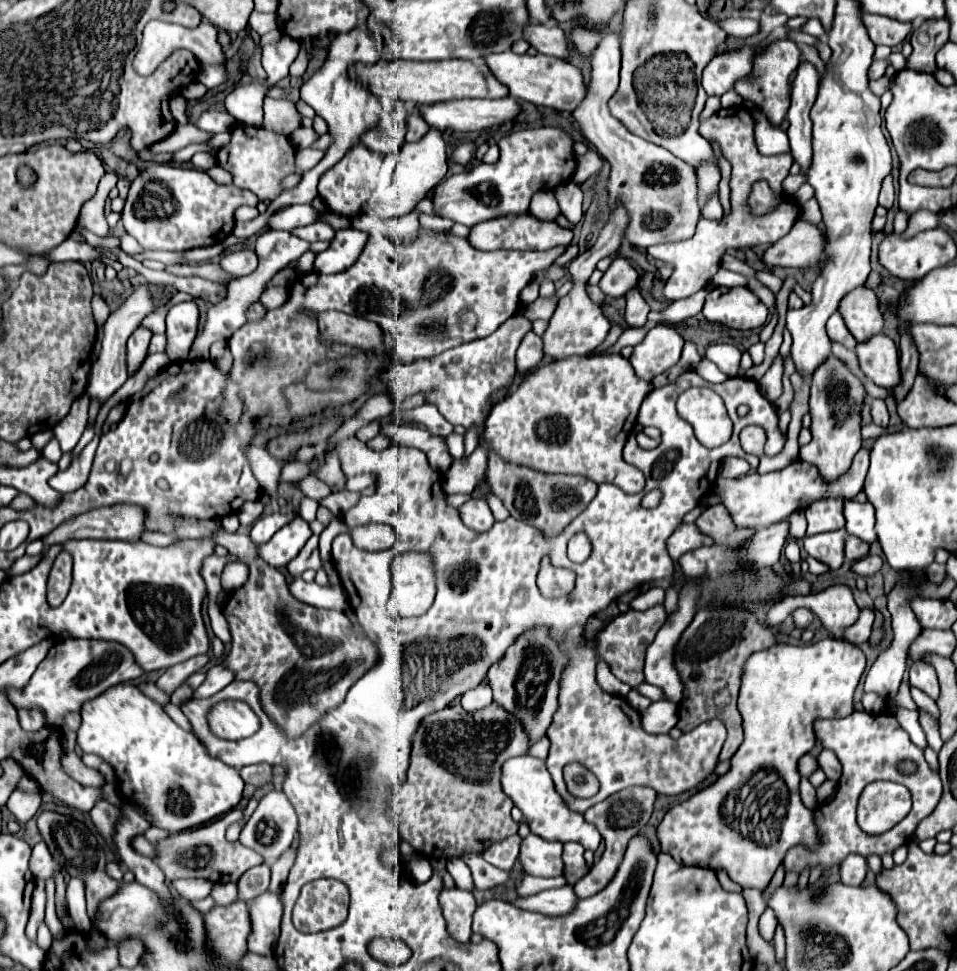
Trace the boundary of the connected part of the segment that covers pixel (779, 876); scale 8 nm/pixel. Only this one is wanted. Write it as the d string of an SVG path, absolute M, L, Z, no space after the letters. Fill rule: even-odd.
M783 863L779 865L779 868L777 868L767 890L763 893L763 898L767 902L769 899L769 894L771 894L774 889L776 889L778 886L780 886L784 880L785 877L785 870Z

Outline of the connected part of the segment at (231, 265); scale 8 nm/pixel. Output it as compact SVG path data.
M239 250L239 252L229 252L221 256L219 262L221 270L225 270L233 278L241 278L251 274L257 268L257 254L253 250Z

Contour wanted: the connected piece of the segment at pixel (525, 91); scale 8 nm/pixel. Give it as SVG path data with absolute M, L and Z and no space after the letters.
M501 52L501 54L489 54L485 58L485 64L497 74L497 80L501 80L505 86L509 86L509 94L531 102L535 106L545 106L561 112L573 112L579 108L579 104L587 96L587 80L583 78L583 72L559 58L549 58L543 54L529 56L529 54L515 54L515 52Z

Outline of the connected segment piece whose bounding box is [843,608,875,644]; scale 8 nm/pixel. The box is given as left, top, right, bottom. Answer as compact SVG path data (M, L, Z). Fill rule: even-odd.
M861 610L859 618L855 620L855 624L851 624L843 634L845 634L845 640L853 642L853 644L861 644L865 642L869 636L871 636L871 626L873 626L873 610Z

